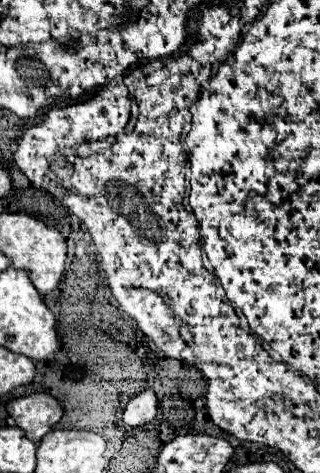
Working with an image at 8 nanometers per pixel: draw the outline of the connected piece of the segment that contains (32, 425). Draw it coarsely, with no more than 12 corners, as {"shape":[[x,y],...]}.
{"shape":[[50,393],[12,397],[6,409],[32,441],[62,417]]}

